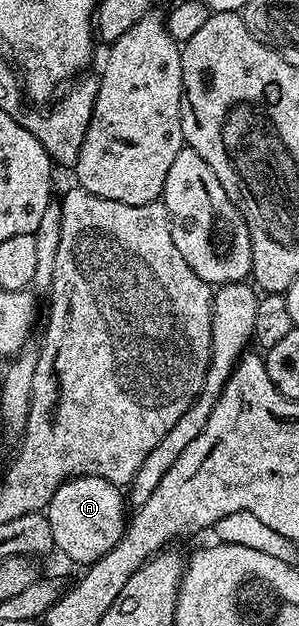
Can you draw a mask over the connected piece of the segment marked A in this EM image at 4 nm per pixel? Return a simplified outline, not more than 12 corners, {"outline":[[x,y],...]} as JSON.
{"outline":[[72,477],[43,510],[56,552],[88,567],[125,534],[126,494]]}

